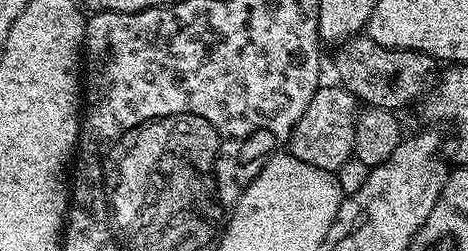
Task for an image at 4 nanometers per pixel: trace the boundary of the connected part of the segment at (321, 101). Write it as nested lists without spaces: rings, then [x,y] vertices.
[[[340,84],[326,85],[319,85],[317,92],[312,96],[312,104],[304,108],[304,116],[300,116],[300,120],[294,125],[294,130],[290,134],[288,152],[296,156],[296,160],[304,160],[304,164],[336,172],[353,155],[354,123],[360,103]]]

